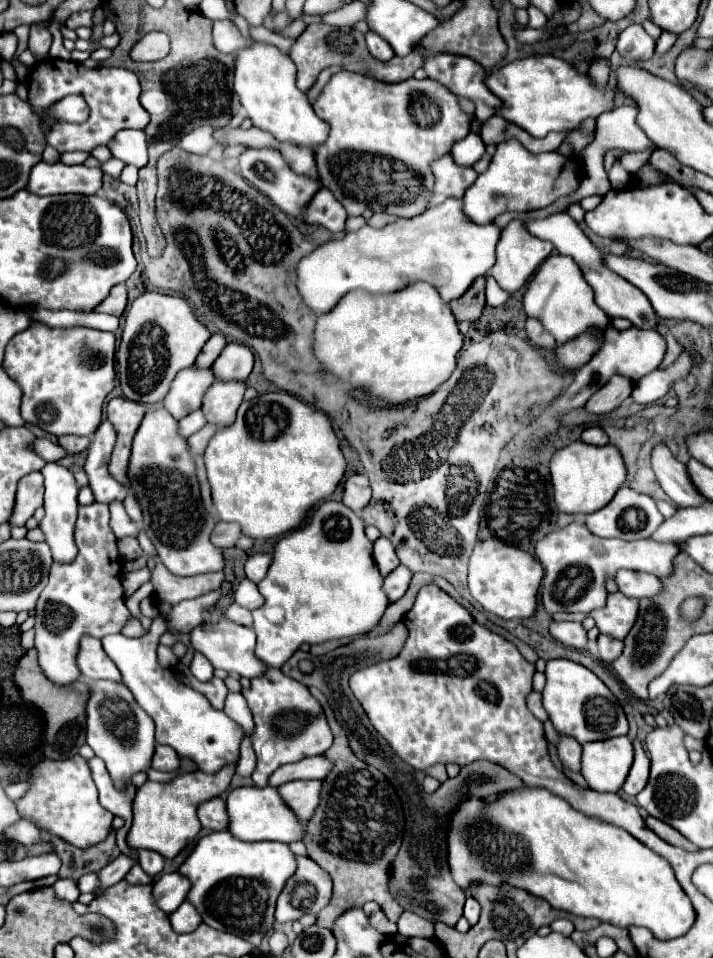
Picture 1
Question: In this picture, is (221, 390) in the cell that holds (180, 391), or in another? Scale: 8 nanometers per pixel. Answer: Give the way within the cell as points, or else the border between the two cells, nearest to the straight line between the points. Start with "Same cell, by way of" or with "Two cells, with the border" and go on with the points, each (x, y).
Two cells, with the border (201, 408), (205, 392), (208, 391), (208, 389), (217, 380)

